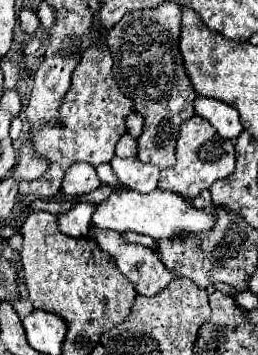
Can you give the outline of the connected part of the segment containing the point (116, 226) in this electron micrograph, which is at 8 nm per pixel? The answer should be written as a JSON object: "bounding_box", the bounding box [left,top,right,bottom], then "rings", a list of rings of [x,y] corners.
{"bounding_box":[91,190,215,240],"rings":[[[123,190],[123,192],[113,192],[107,200],[95,204],[91,224],[101,230],[103,228],[115,230],[115,232],[133,230],[137,234],[145,234],[145,236],[159,240],[159,238],[173,238],[177,234],[197,234],[201,230],[209,230],[215,224],[215,220],[213,220],[213,214],[209,208],[197,210],[197,208],[189,206],[175,192],[153,190],[149,194],[141,194],[135,190]]]}

